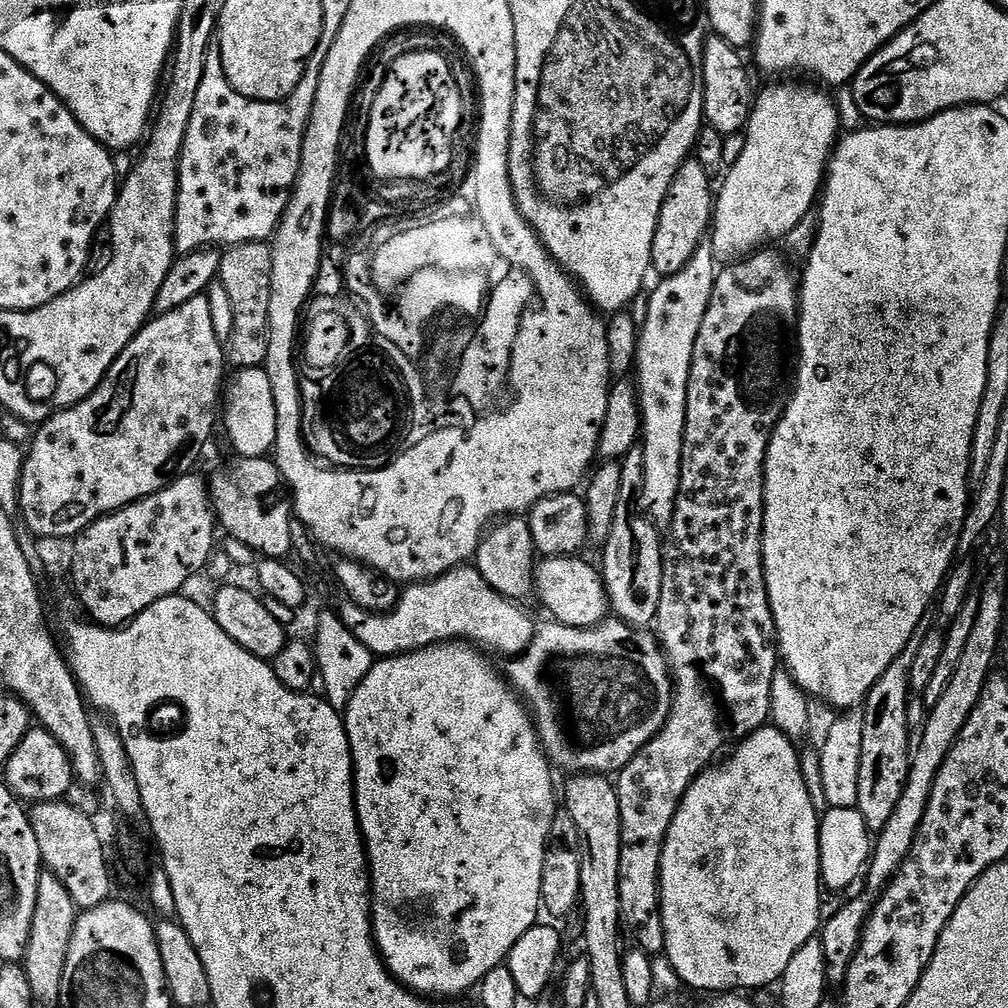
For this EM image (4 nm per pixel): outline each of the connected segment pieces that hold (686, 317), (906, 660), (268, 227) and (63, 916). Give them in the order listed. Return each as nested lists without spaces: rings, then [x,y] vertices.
[[[683,270],[661,279],[648,300],[636,338],[634,389],[639,401],[643,453],[643,515],[657,526],[672,521],[680,481],[680,454],[686,420],[686,394],[694,342],[712,297],[713,273]]]
[[[926,612],[920,616],[902,650],[890,666],[879,676],[878,682],[867,692],[861,709],[862,758],[859,759],[858,802],[856,810],[863,814],[869,831],[879,832],[893,813],[908,780],[908,753],[910,751],[909,727],[905,723],[906,699],[910,693],[908,678],[910,668],[927,636],[933,631],[934,618]]]
[[[326,22],[324,42],[318,54],[314,56],[308,78],[304,80],[296,98],[246,98],[232,96],[228,90],[220,90],[224,88],[224,80],[218,76],[214,50],[209,51],[206,70],[202,74],[202,84],[198,86],[198,94],[194,98],[194,108],[186,126],[184,145],[178,161],[180,188],[176,192],[176,218],[172,233],[172,242],[177,253],[198,253],[201,249],[220,246],[216,244],[258,244],[271,241],[275,237],[280,219],[292,198],[292,189],[296,187],[296,179],[300,177],[304,135],[314,106],[320,71],[332,45],[333,35],[334,22]]]
[[[41,871],[40,880],[36,883],[36,905],[32,915],[32,929],[28,935],[28,946],[24,949],[22,967],[25,974],[30,978],[32,987],[32,998],[37,1005],[52,1004],[59,1005],[60,983],[64,980],[64,967],[68,961],[68,951],[72,945],[72,936],[76,933],[78,923],[78,909],[66,887],[56,878],[53,873]]]

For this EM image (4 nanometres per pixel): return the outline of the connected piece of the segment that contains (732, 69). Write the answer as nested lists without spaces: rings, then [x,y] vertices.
[[[712,34],[704,44],[704,61],[698,64],[698,80],[702,85],[702,116],[721,137],[734,132],[744,132],[748,116],[752,113],[754,91],[748,81],[748,72],[744,69],[744,60],[739,51],[722,37]]]

